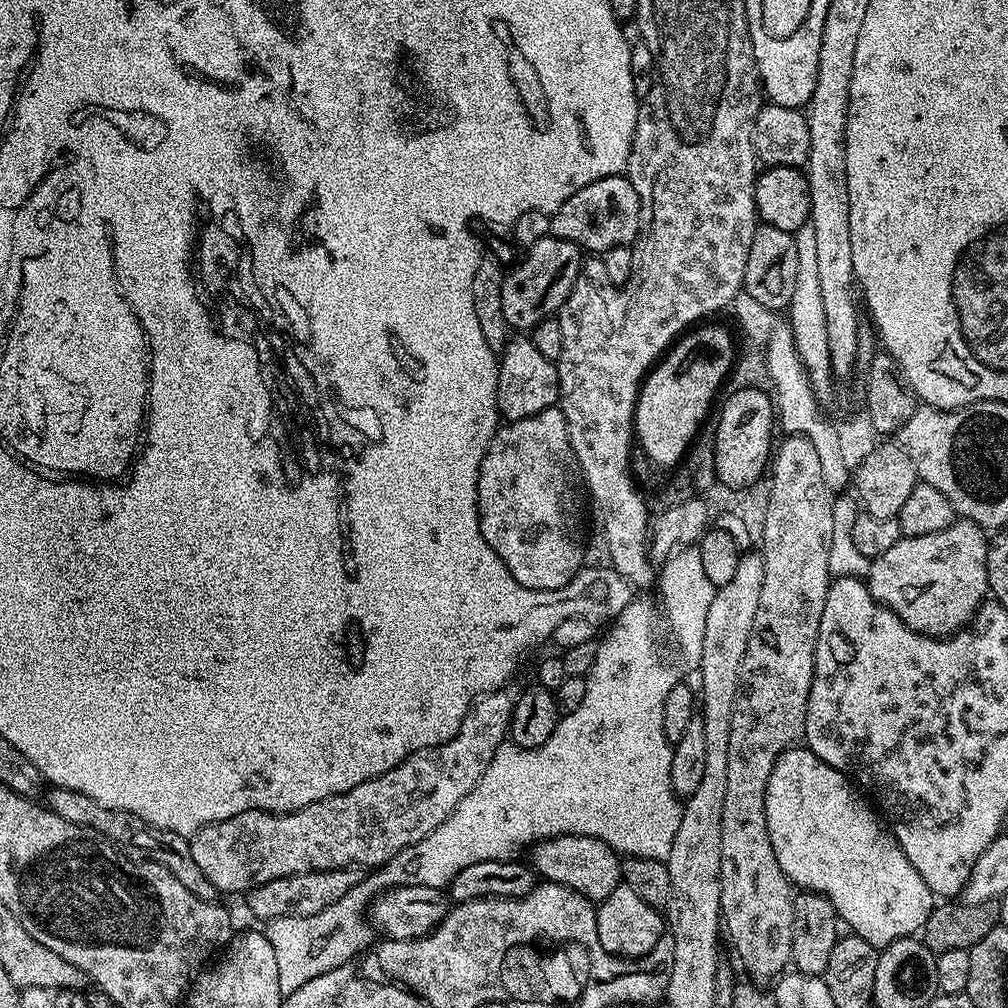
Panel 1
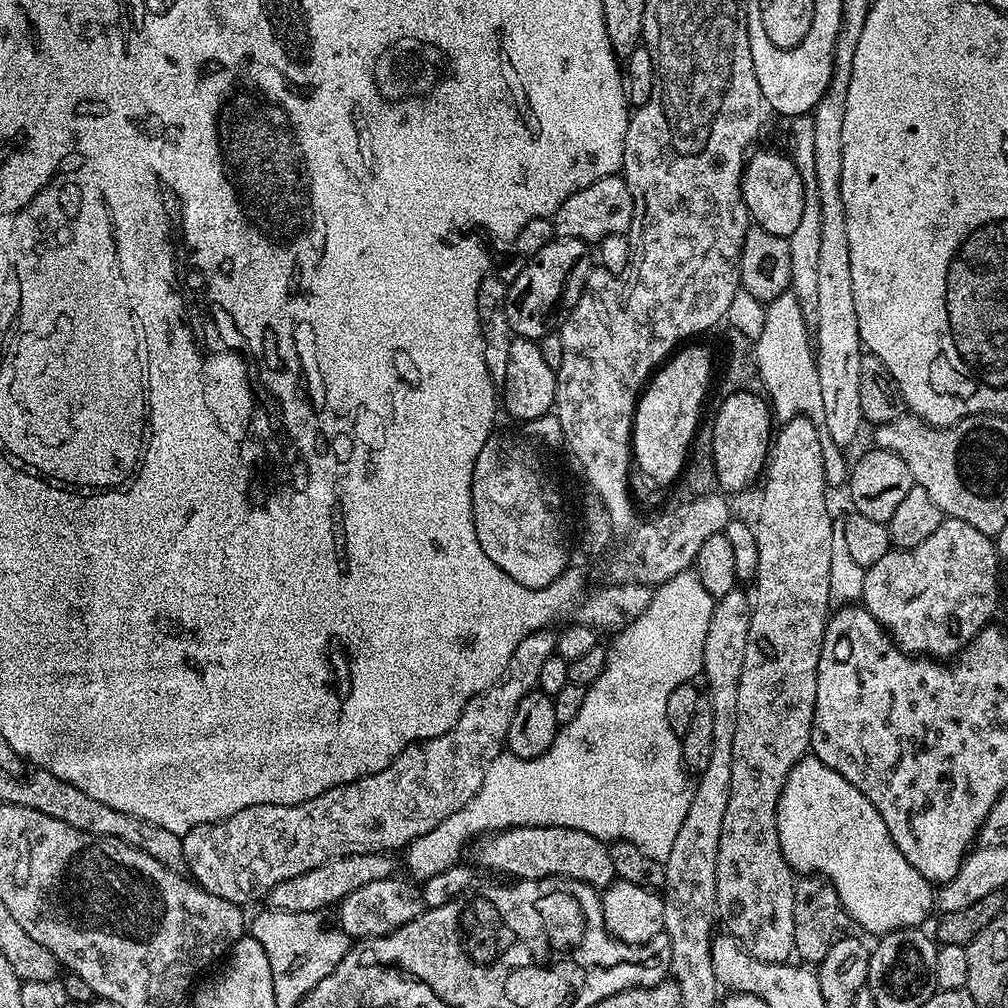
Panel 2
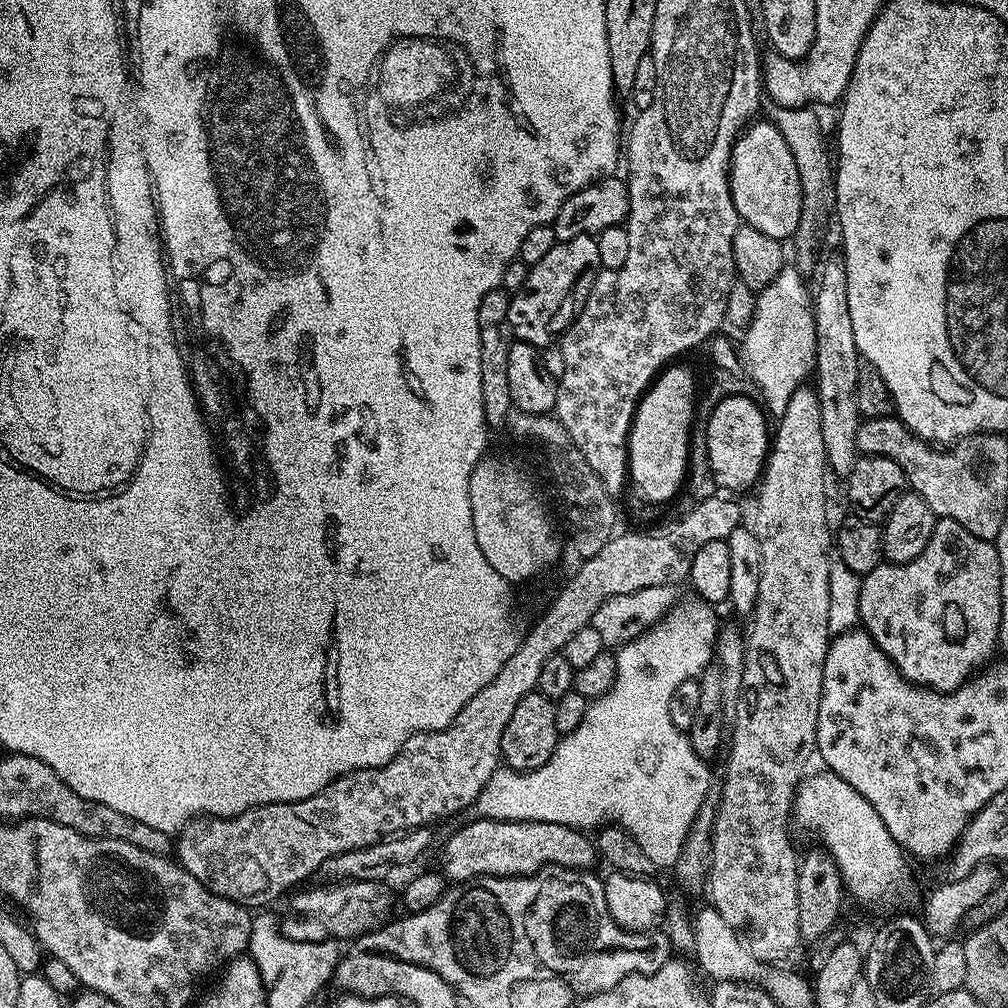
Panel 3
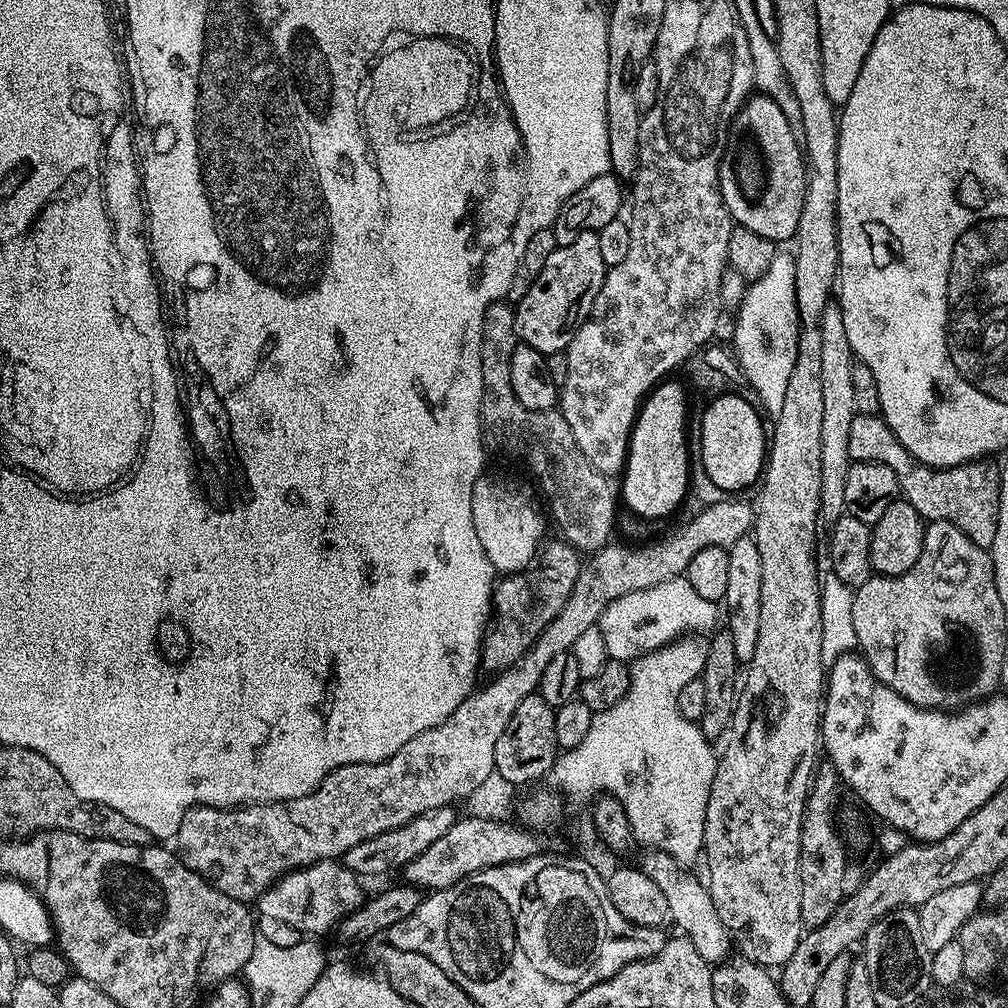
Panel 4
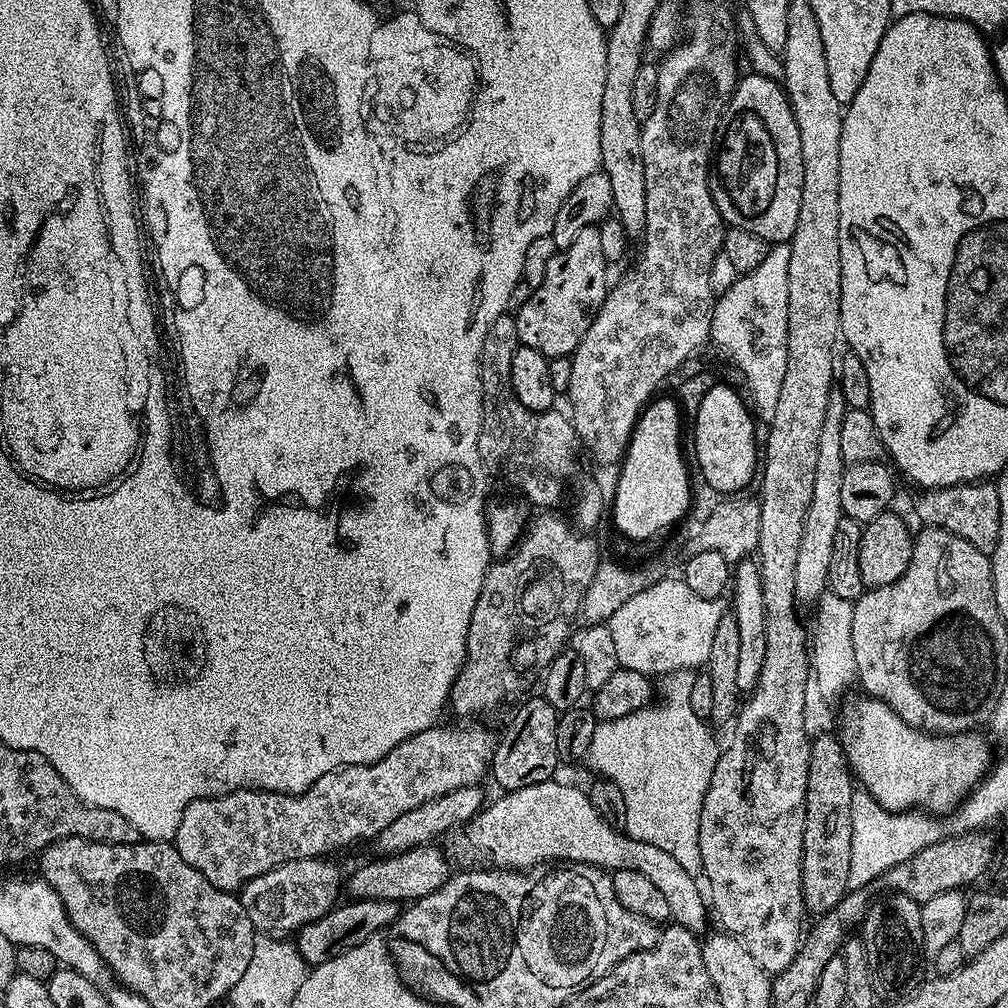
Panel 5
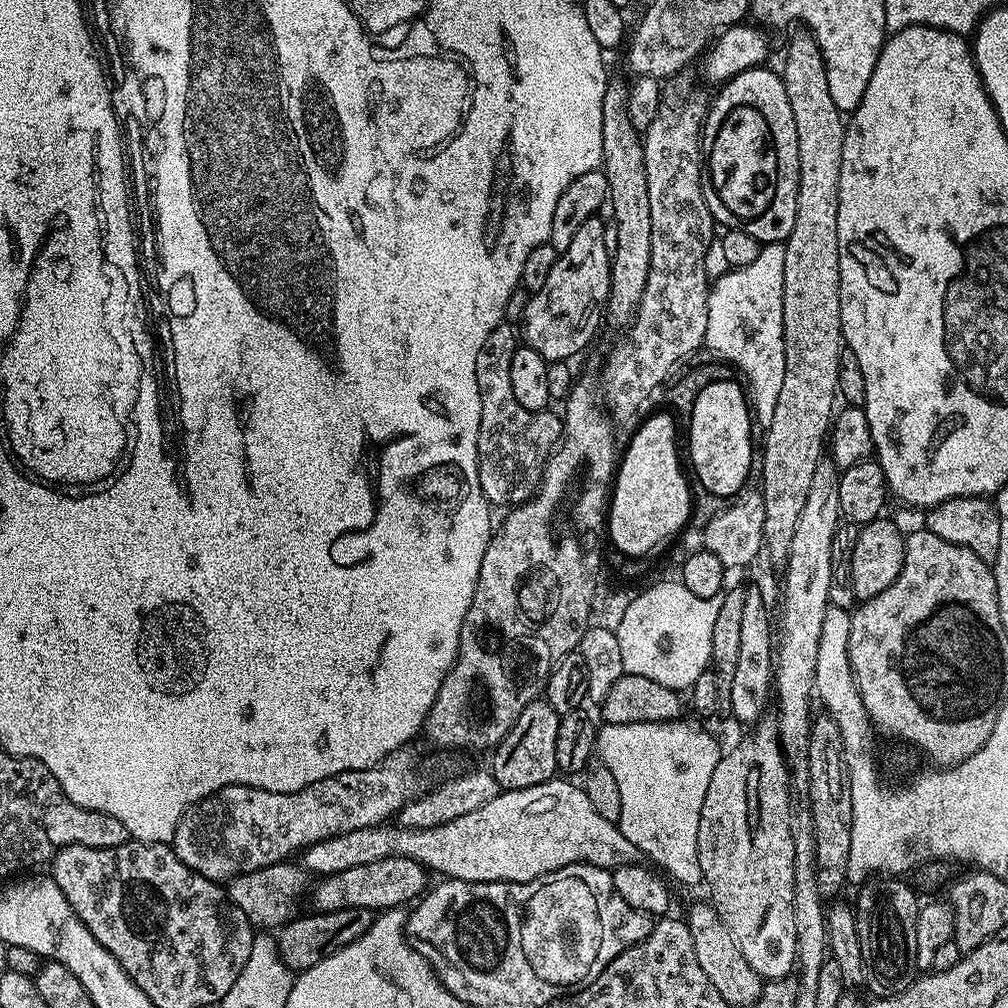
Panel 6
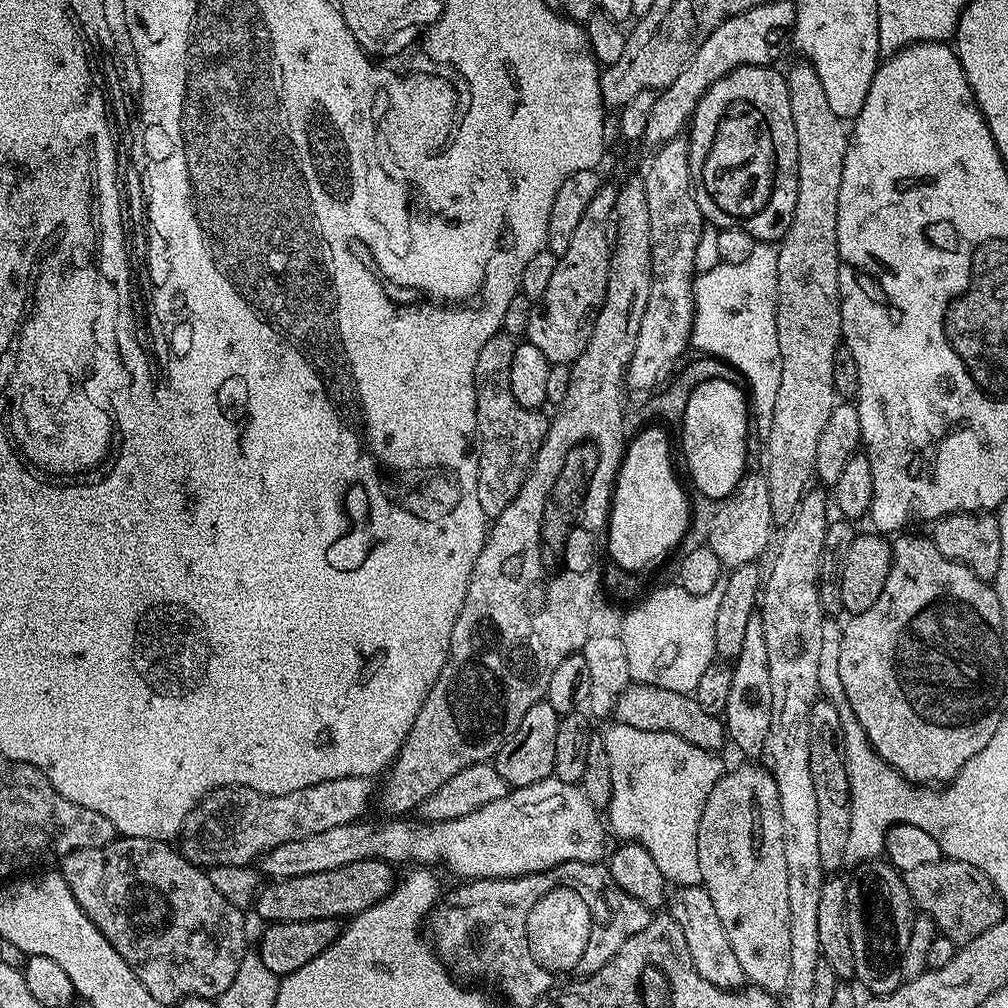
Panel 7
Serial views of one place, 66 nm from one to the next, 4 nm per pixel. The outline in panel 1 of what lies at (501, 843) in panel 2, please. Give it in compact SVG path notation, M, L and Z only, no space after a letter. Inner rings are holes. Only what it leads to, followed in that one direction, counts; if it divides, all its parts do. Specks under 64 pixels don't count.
M555 836L549 840L537 840L531 845L531 867L537 877L543 878L549 884L561 884L586 899L599 902L605 900L610 893L619 888L622 879L620 875L621 857L598 838L589 836Z

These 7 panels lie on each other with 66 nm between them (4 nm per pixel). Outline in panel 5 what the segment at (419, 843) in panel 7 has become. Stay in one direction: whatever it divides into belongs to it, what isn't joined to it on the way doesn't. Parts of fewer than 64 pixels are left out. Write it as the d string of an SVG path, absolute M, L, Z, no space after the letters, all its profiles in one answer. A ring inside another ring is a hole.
M553 778L541 784L500 794L493 804L491 801L481 808L478 815L473 820L469 820L463 828L455 829L451 833L447 841L448 848L446 847L451 859L455 863L457 860L460 866L491 866L496 870L532 870L537 866L551 865L553 862L590 864L611 873L618 870L637 870L640 874L646 874L650 882L666 896L671 912L670 918L675 923L697 934L703 933L708 904L701 887L699 890L696 884L697 879L684 870L666 850L659 849L653 843L634 839L621 829L606 823L591 804L588 793L583 787L575 788L572 784L559 784L558 781L559 779Z

